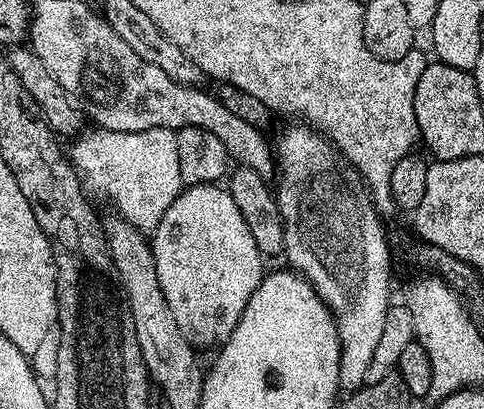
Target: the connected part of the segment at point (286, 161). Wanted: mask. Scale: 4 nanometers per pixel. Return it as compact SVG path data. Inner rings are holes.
M294 123L298 125L290 125L275 140L272 145L272 152L276 162L276 178L278 177L278 185L276 184L276 200L278 210L282 216L282 226L284 227L284 250L285 264L289 266L295 273L301 273L306 278L306 282L316 291L316 295L320 295L320 299L330 308L330 313L334 317L334 322L338 328L338 338L342 344L340 351L340 386L346 391L357 391L362 388L366 376L368 375L368 363L372 363L372 351L376 351L376 343L380 340L382 328L384 328L384 315L392 304L390 298L390 245L386 242L386 229L383 218L374 207L374 199L370 195L370 190L365 181L362 180L361 173L342 156L337 145L330 140L329 137L323 135L319 130L305 124Z

